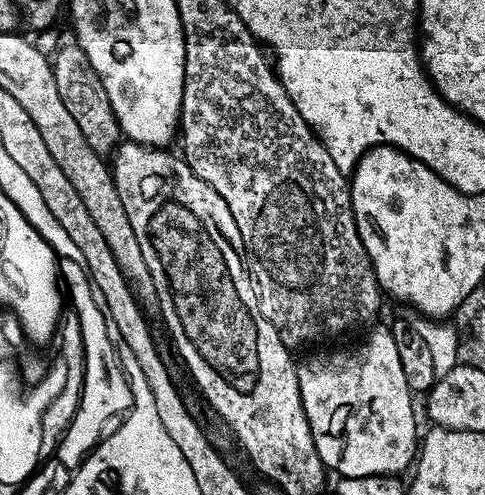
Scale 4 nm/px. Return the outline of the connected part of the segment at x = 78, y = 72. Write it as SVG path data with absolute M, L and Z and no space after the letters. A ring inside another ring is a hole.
M75 42L65 43L58 47L51 57L54 82L58 82L58 94L62 94L62 102L66 110L70 110L74 122L78 122L78 130L82 130L82 138L90 142L90 146L101 154L115 153L122 140L120 124L116 121L114 110L110 106L110 98L106 98L106 86L102 86L102 78L90 66L90 58L80 45Z

